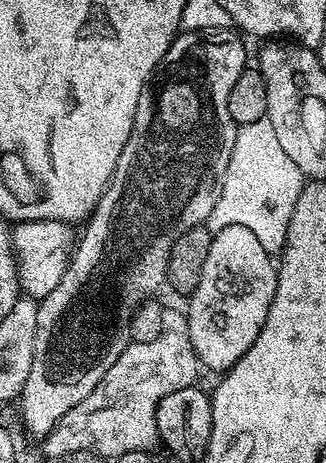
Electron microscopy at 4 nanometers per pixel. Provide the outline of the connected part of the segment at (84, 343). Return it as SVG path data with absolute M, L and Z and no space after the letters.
M178 32L174 37L171 47L165 52L163 64L154 72L151 78L153 89L153 101L149 98L149 93L142 91L139 95L139 103L135 107L133 116L133 126L131 135L119 155L119 163L115 167L113 176L109 179L109 186L101 196L101 201L93 208L93 213L84 222L85 234L80 234L75 248L69 258L69 266L63 271L63 279L51 295L40 298L37 307L37 330L35 331L35 355L31 359L31 375L27 375L27 383L23 387L19 398L19 405L22 405L21 417L25 420L25 429L33 437L44 439L59 423L59 419L67 413L73 405L83 401L99 379L111 367L111 363L122 355L123 351L130 343L129 325L133 321L133 316L140 307L141 302L146 300L156 291L160 285L166 284L169 275L169 252L175 245L175 239L179 235L186 233L191 227L205 225L209 220L211 211L215 211L215 203L219 203L219 195L223 187L223 179L227 171L227 163L231 163L231 151L235 147L235 135L239 128L233 121L228 111L228 99L231 96L231 89L235 86L242 72L247 68L245 62L245 45L241 41L212 41L209 37L203 37L200 32Z

